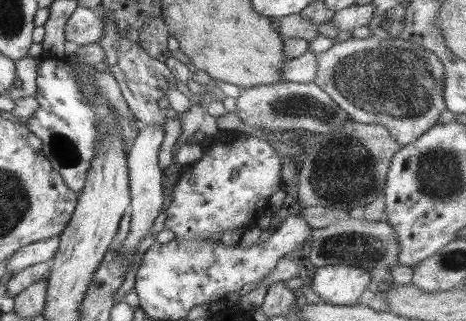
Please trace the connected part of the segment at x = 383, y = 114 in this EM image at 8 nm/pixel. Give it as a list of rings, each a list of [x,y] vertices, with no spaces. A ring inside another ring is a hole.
[[[348,38],[335,41],[323,53],[316,54],[317,69],[312,82],[324,91],[346,114],[351,121],[377,123],[385,126],[391,139],[400,147],[411,143],[425,133],[439,114],[446,110],[443,100],[443,67],[432,51],[423,49],[412,41],[402,39]]]

